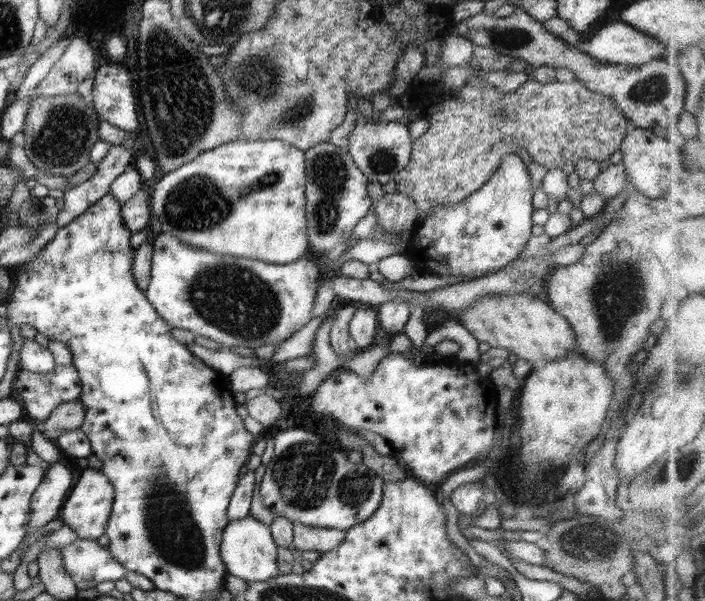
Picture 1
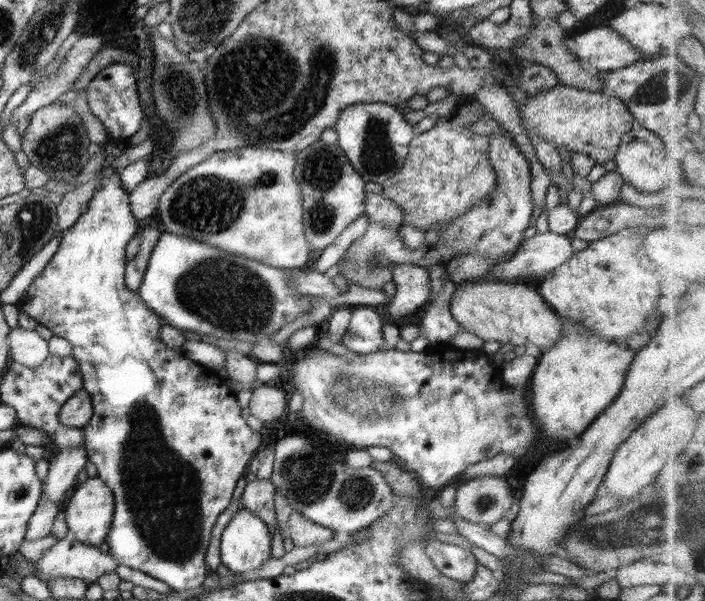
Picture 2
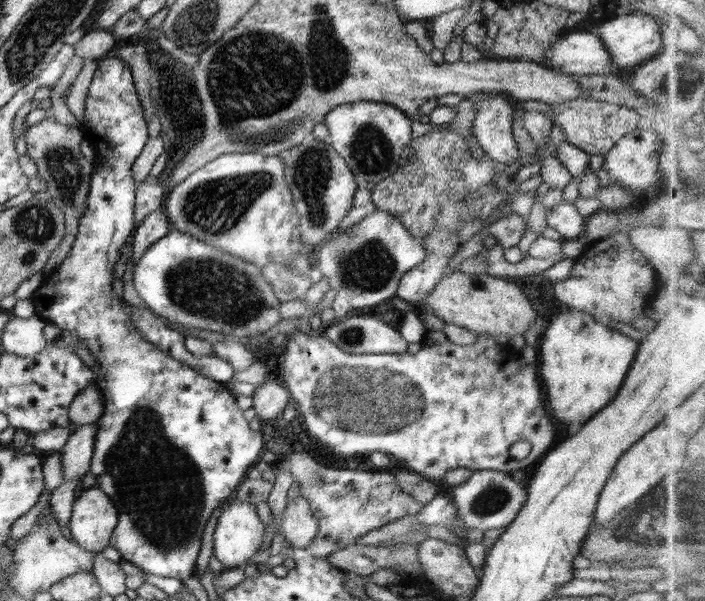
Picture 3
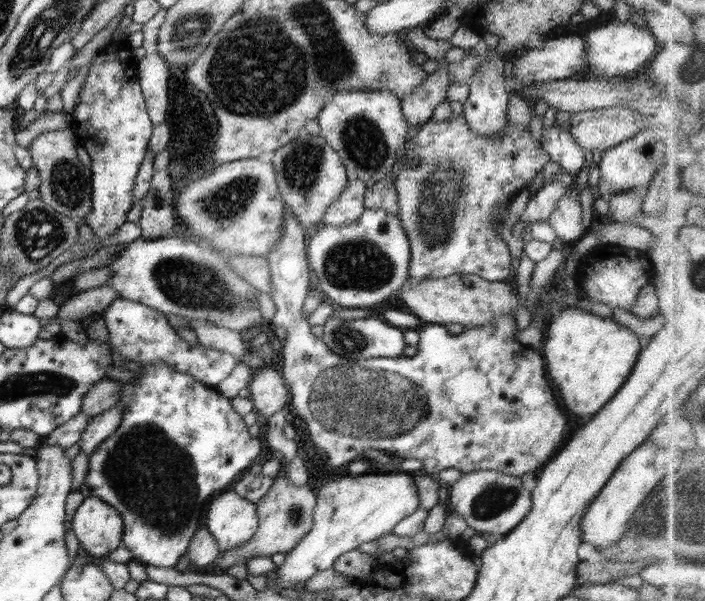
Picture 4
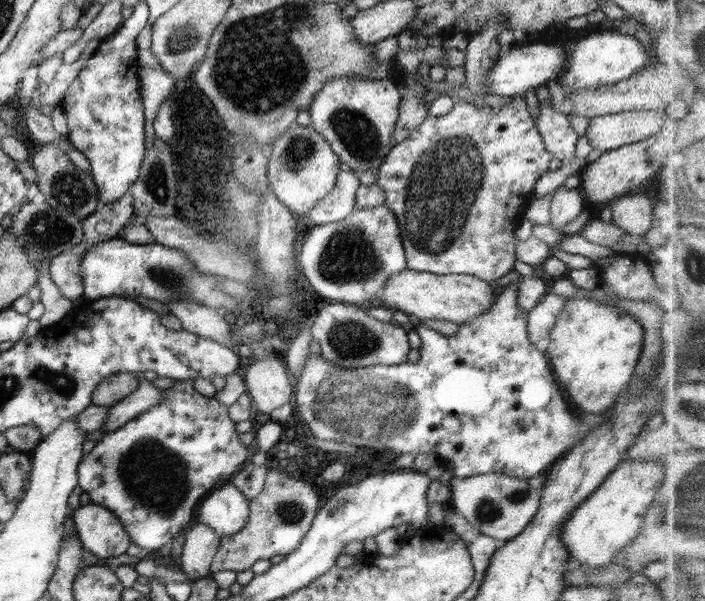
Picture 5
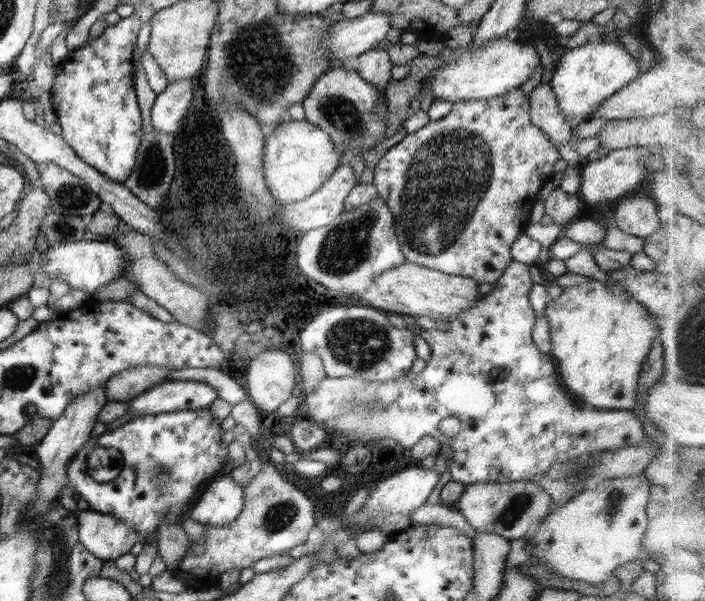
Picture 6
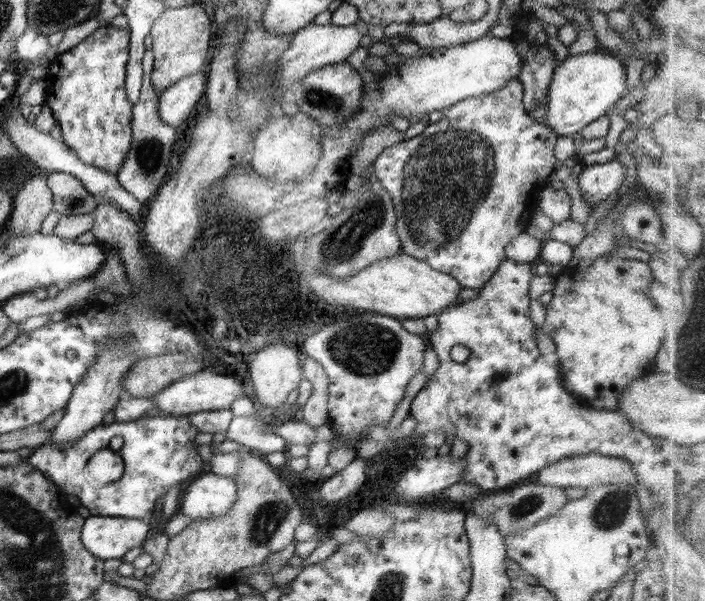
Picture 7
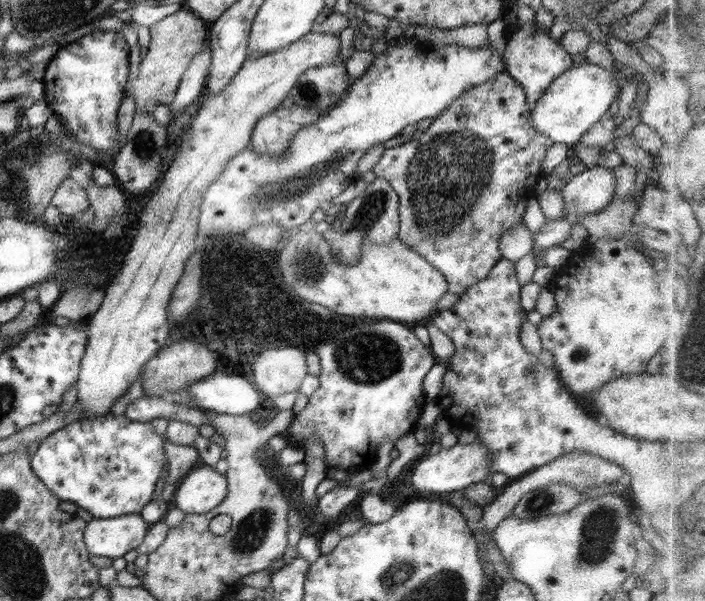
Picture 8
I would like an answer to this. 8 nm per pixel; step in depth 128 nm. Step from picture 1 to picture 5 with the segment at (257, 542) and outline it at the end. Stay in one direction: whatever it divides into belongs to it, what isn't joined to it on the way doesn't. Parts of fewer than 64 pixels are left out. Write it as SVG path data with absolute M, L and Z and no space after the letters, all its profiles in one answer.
M231 482L221 484L197 507L195 521L210 526L219 537L232 536L248 523L248 499Z

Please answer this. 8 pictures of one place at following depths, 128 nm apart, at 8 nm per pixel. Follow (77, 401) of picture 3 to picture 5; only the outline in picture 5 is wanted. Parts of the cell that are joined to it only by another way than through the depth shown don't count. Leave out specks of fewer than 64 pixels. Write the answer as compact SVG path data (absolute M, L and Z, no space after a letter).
M120 373L105 378L93 390L91 404L108 407L115 405L134 392L142 378L142 375L133 373Z

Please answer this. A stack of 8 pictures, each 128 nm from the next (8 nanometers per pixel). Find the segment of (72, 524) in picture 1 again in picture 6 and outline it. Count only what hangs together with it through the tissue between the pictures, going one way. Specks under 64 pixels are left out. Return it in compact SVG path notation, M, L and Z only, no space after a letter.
M63 488L60 504L76 514L80 542L97 558L103 562L116 561L121 556L129 554L136 542L142 542L140 535L124 521L90 509L79 510L78 502L73 496L72 488Z

